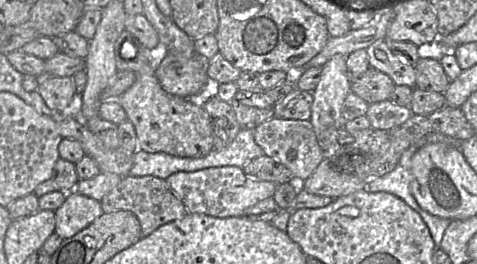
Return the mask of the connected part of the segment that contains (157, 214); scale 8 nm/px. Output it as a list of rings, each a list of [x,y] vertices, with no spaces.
[[[124,176],[100,204],[104,213],[127,210],[135,214],[140,222],[142,238],[149,236],[160,226],[182,219],[188,214],[185,205],[166,179],[156,176]]]

